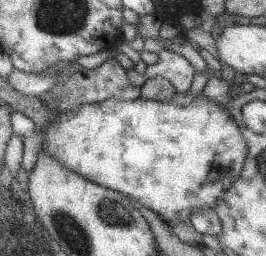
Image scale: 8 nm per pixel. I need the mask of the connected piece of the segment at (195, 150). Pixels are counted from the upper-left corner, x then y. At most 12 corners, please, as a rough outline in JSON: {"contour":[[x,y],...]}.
{"contour":[[204,93],[59,113],[41,151],[170,222],[247,146]]}

